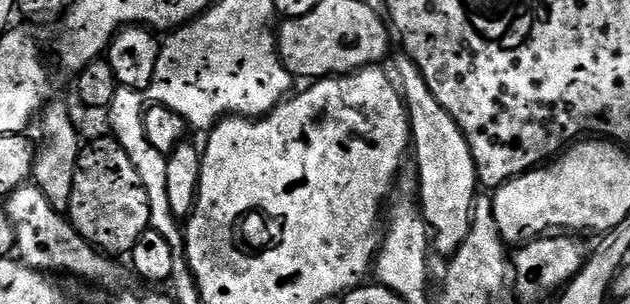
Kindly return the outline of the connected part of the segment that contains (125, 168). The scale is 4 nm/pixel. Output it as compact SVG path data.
M105 134L93 144L85 143L81 147L66 215L78 234L105 254L131 253L134 242L150 227L150 198L146 198L146 186L142 186L130 154L126 154L111 135Z

